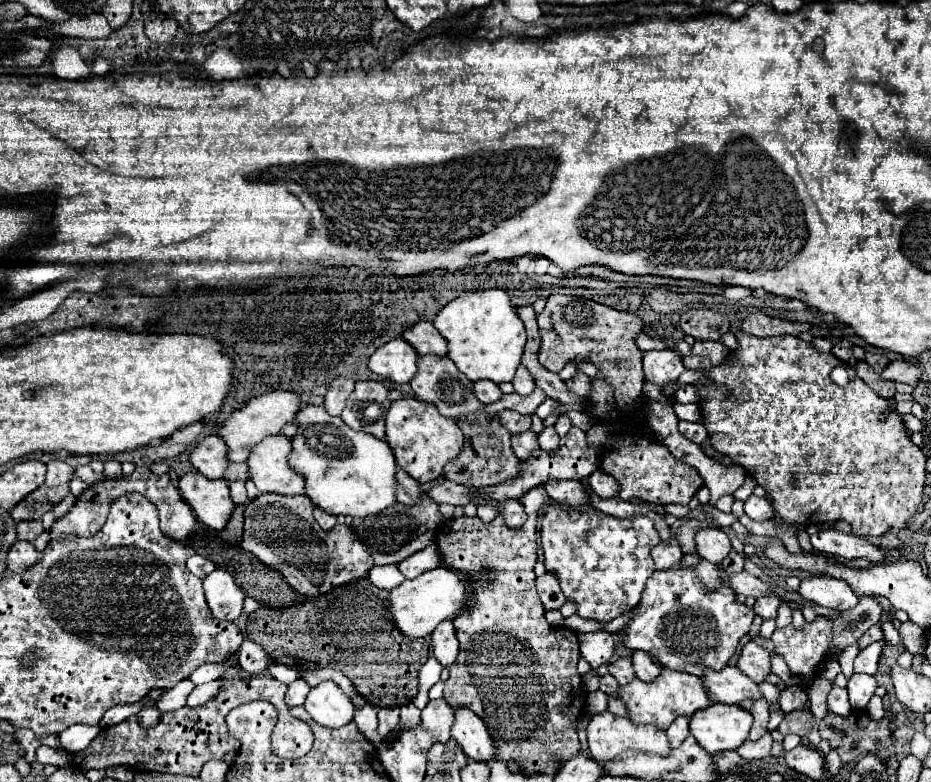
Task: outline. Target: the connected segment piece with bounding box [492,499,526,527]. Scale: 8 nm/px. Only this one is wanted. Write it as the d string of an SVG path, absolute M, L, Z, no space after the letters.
M518 499L504 501L502 505L500 505L500 503L492 503L492 505L494 505L498 511L504 513L508 527L520 527L520 525L524 523L524 519L526 519L526 515L524 515L524 507L520 505Z

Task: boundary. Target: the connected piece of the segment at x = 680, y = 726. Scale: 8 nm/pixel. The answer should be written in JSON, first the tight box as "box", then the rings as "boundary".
{"box":[666,717,688,747],"boundary":[[[680,717],[672,723],[672,727],[668,727],[666,735],[668,735],[668,741],[670,741],[670,747],[678,747],[686,737],[688,737],[688,719]]]}

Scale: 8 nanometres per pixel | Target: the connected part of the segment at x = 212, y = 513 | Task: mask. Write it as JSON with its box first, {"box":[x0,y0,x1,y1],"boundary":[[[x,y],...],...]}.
{"box":[178,473,236,531],"boundary":[[[188,473],[180,477],[178,489],[200,523],[216,531],[226,527],[236,505],[230,499],[228,483],[224,479],[210,481],[200,473]]]}

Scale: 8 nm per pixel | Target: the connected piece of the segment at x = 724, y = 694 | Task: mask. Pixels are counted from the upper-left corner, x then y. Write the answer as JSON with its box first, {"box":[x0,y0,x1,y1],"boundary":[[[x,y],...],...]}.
{"box":[702,667,762,703],"boundary":[[[724,667],[724,671],[708,671],[702,683],[708,685],[708,697],[712,703],[740,703],[744,699],[762,699],[760,685],[748,679],[738,667]]]}

